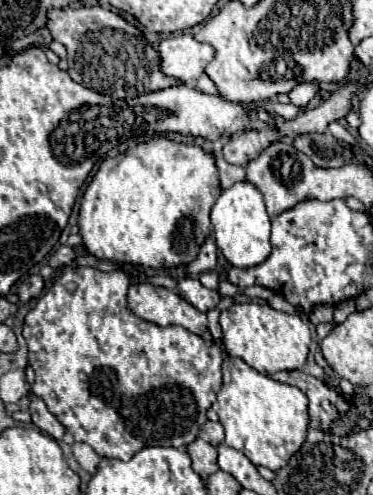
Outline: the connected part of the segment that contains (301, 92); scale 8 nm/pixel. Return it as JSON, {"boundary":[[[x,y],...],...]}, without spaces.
{"boundary":[[[299,83],[291,93],[291,103],[297,107],[307,107],[309,101],[315,97],[315,85],[313,83]]]}

